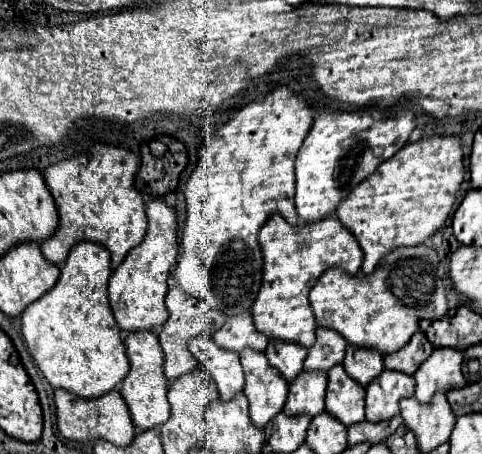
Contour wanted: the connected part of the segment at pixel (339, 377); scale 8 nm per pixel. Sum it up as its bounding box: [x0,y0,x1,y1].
[326,363,364,427]

